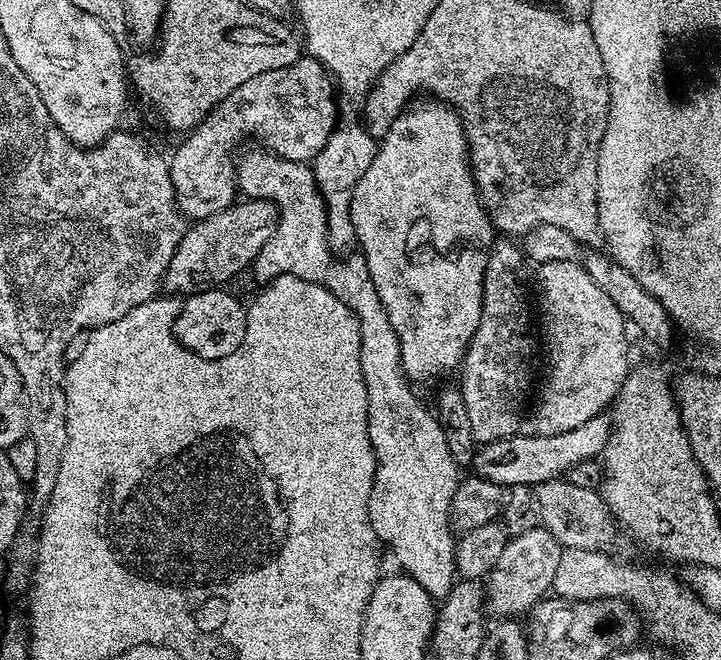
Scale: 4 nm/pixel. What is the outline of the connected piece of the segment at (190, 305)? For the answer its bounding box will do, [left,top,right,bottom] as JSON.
[172,287,248,360]

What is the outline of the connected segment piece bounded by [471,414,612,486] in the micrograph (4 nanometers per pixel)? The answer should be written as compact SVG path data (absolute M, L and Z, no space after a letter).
M607 415L590 416L586 422L574 426L574 430L551 434L517 434L481 444L475 449L471 467L475 475L501 486L527 484L537 486L546 480L561 479L571 468L584 464L603 453L612 433L612 422Z

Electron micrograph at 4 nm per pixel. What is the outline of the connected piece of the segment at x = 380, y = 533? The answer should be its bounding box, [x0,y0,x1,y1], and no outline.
[235,150,462,602]

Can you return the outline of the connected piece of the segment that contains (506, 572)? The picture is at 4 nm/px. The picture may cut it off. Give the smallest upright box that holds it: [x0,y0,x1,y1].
[486,526,561,618]

